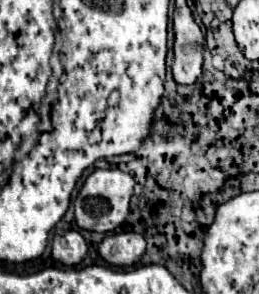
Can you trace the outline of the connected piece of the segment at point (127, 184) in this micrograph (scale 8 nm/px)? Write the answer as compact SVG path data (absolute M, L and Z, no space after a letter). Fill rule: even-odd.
M97 169L93 171L87 179L85 185L81 187L77 201L75 201L75 219L81 229L89 231L99 231L107 233L117 229L129 213L129 201L133 197L133 177L129 173L123 173L119 169Z

